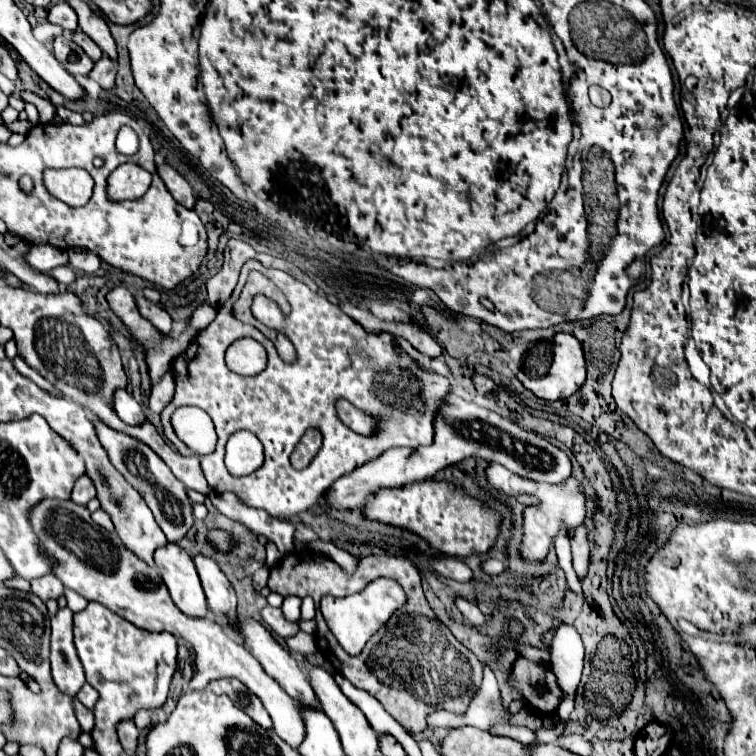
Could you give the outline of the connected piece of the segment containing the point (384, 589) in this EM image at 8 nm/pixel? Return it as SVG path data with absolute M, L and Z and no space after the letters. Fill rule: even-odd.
M378 578L374 580L366 590L348 596L348 598L334 598L334 596L324 596L320 600L320 612L336 636L336 640L348 650L350 654L358 654L360 648L364 648L366 640L382 626L388 622L394 610L398 610L406 602L404 590L398 586L398 582L388 580L388 578ZM362 600L362 602L360 602Z

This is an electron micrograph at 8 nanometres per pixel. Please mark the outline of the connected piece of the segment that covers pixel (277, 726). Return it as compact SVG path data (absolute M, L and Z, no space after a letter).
M42 500L32 508L30 522L44 550L50 552L52 558L60 560L60 564L54 568L54 574L60 576L64 586L70 586L88 600L108 606L136 628L148 632L168 632L172 636L184 638L194 652L196 672L189 683L192 690L203 690L218 678L238 678L262 700L274 722L274 732L292 748L302 744L304 720L300 704L292 700L280 688L280 684L276 684L276 680L264 672L262 664L212 618L190 618L178 612L176 604L172 604L172 598L168 596L168 588L164 588L164 580L160 580L160 574L126 550L116 532L108 532L98 526L90 518L86 506L74 504L72 500Z

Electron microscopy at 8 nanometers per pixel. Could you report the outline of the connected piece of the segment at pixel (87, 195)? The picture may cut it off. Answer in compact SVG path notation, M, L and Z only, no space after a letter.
M48 170L44 184L54 197L73 208L86 205L92 196L94 180L85 170Z

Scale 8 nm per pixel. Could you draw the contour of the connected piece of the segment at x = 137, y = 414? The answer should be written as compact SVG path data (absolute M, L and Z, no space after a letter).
M116 390L114 394L114 410L120 416L122 422L130 424L130 426L138 426L146 420L142 406L126 392L126 390Z

